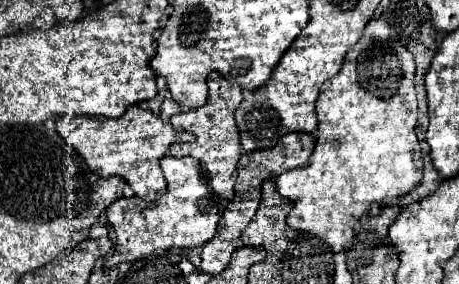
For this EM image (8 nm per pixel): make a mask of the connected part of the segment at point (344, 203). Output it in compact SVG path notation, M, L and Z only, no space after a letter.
M366 35L346 53L344 65L338 75L328 79L316 101L316 147L308 165L284 171L276 179L276 189L282 197L292 199L294 207L286 217L286 223L300 231L310 231L318 239L326 241L334 253L352 247L356 223L370 211L372 203L390 205L400 195L416 187L422 179L422 151L416 137L418 103L414 91L416 61L412 53L396 41L376 41Z

